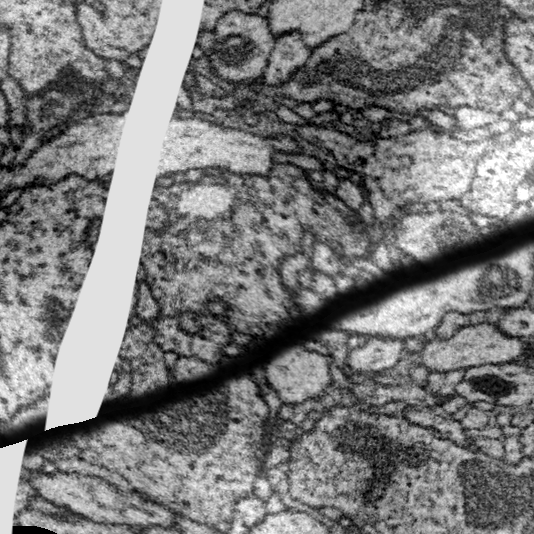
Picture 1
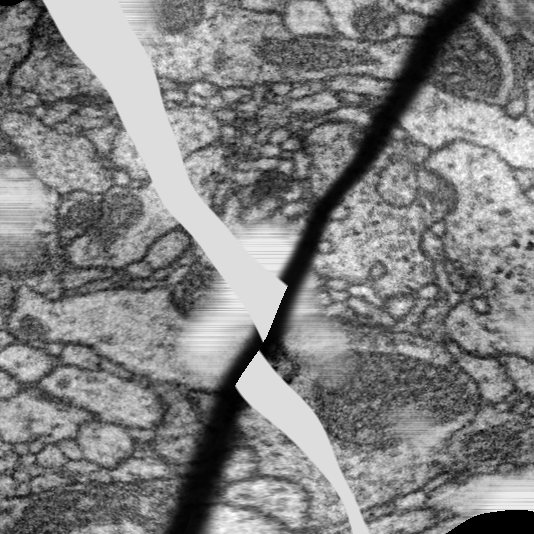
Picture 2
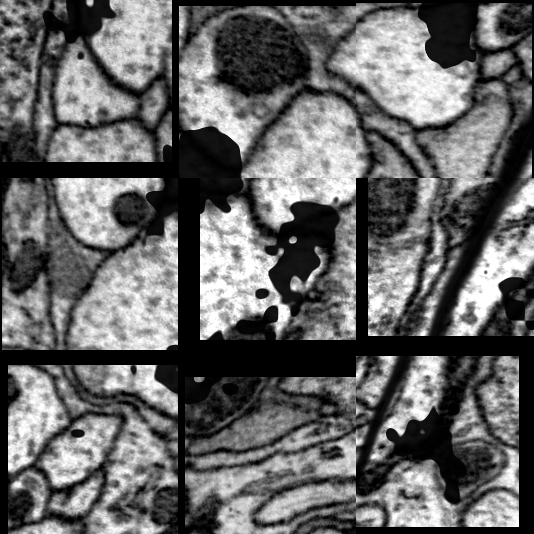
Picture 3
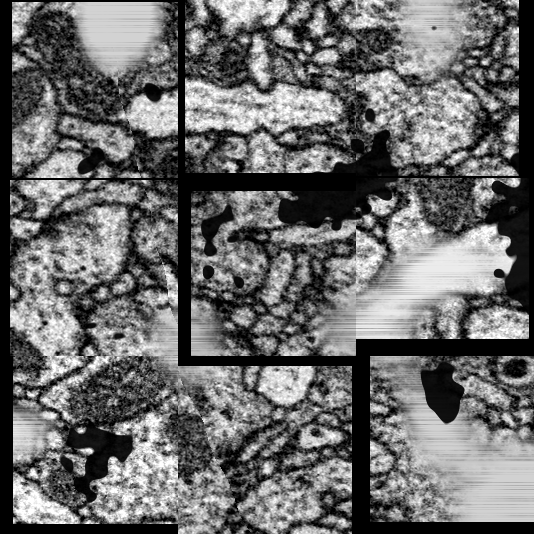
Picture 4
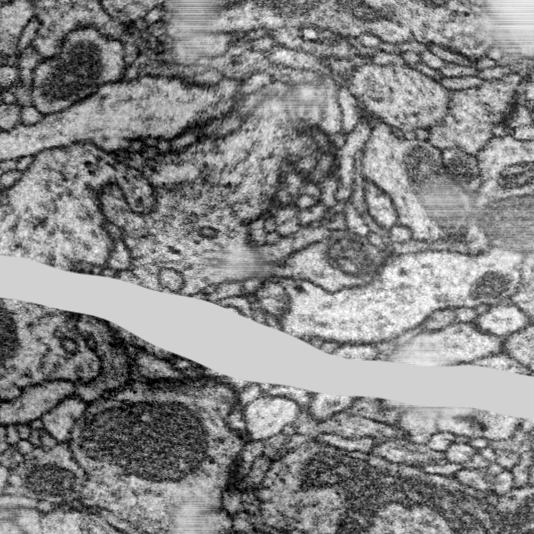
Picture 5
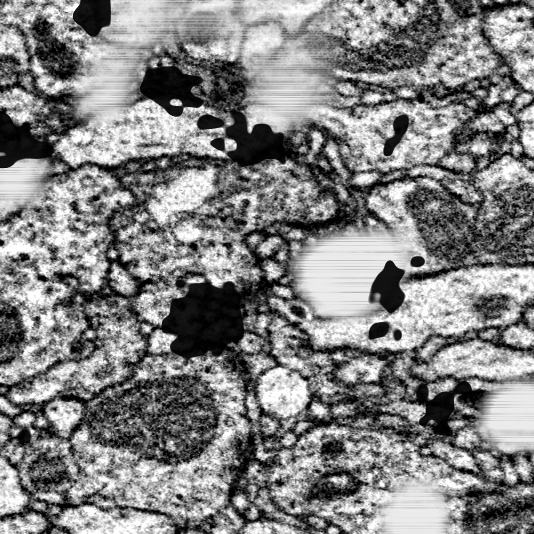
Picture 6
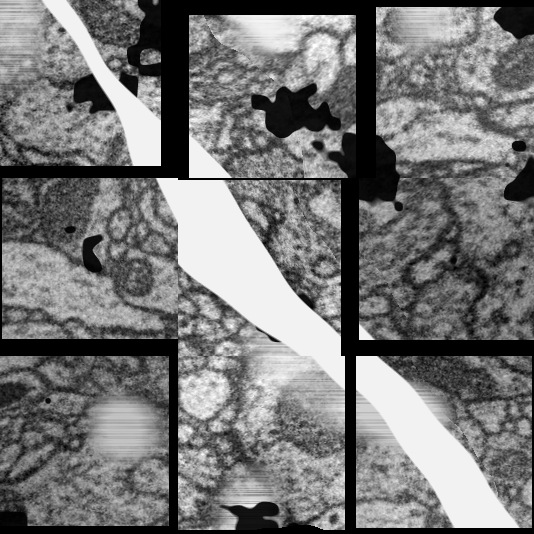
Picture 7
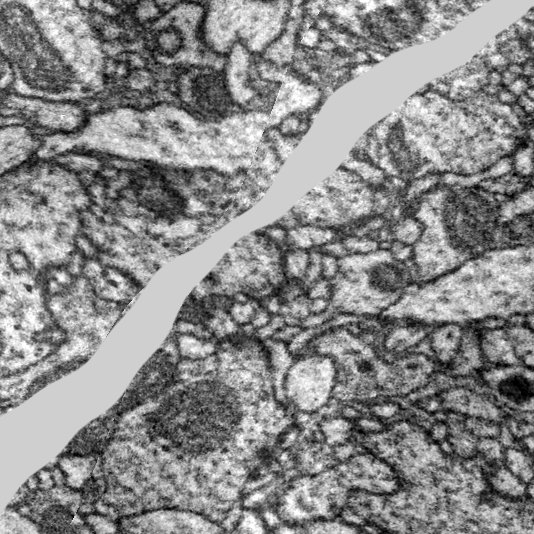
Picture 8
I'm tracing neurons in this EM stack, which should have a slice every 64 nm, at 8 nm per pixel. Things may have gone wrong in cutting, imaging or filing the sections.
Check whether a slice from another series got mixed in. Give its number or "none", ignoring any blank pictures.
3

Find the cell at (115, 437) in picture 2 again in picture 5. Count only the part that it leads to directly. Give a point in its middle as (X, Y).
(421, 426)

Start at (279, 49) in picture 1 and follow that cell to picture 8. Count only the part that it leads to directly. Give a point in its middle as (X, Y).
(238, 74)

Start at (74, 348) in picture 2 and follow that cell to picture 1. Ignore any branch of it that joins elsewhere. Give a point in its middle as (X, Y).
(450, 325)

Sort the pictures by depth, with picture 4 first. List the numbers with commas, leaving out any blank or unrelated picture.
4, 8, 7, 6, 1, 5, 2

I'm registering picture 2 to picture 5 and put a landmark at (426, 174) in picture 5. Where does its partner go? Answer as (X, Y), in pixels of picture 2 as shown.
(114, 219)

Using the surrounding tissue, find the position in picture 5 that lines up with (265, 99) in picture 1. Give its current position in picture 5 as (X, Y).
(251, 30)

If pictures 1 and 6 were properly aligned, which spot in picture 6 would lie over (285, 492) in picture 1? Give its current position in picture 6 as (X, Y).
(261, 499)

